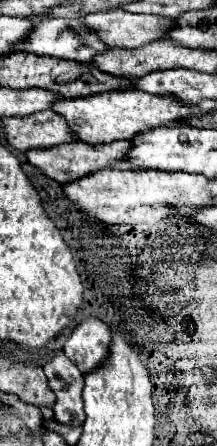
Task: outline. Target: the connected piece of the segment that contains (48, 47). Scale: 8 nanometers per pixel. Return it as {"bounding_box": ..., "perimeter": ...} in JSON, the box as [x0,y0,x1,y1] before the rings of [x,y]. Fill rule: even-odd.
{"bounding_box":[16,17,110,63],"perimeter":[[[58,17],[36,23],[28,39],[16,49],[34,55],[88,63],[96,53],[104,53],[110,47],[104,41],[98,41],[96,31],[88,29],[86,25],[76,25],[74,19]]]}

